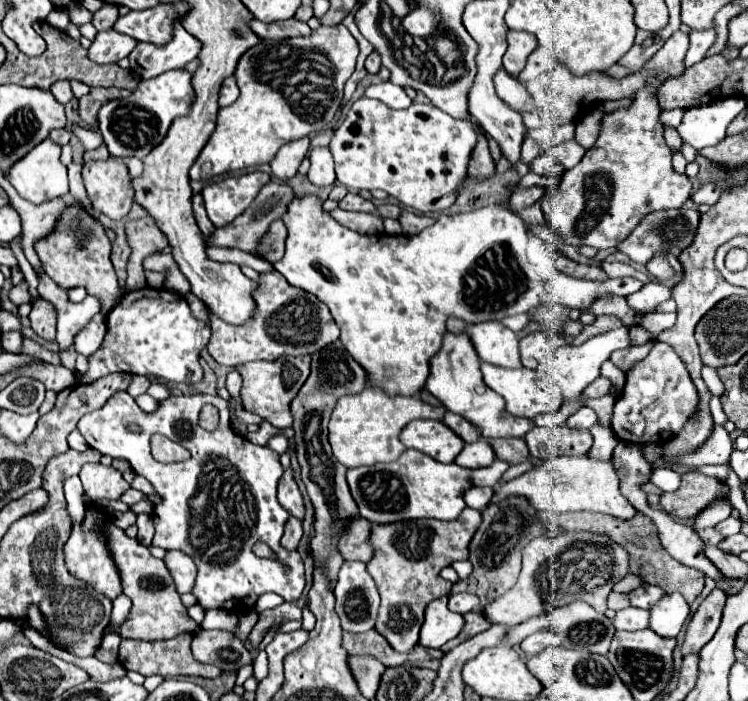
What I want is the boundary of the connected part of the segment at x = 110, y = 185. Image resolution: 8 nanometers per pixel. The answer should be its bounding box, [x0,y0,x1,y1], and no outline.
[82,159,134,219]

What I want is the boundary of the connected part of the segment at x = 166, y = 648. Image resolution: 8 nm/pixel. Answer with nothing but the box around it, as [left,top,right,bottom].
[120,633,222,677]

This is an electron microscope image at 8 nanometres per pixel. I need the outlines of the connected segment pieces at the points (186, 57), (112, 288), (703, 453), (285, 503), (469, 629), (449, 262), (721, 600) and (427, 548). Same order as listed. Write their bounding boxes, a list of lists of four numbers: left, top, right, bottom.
[[128,21,202,79],[36,199,124,317],[666,427,732,465],[278,469,304,519],[442,611,492,651],[274,195,642,395],[682,589,726,653],[368,507,482,653]]

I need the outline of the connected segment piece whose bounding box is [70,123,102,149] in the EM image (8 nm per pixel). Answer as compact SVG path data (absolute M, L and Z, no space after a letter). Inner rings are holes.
M74 123L70 131L80 139L80 143L84 145L84 149L94 149L94 147L98 145L98 139L102 139L98 133L88 131L88 129L84 129L84 127L82 127L82 125L78 125L78 123Z

